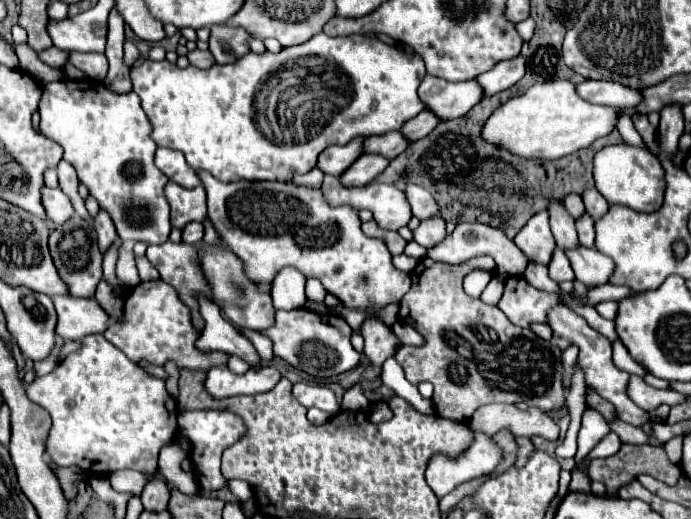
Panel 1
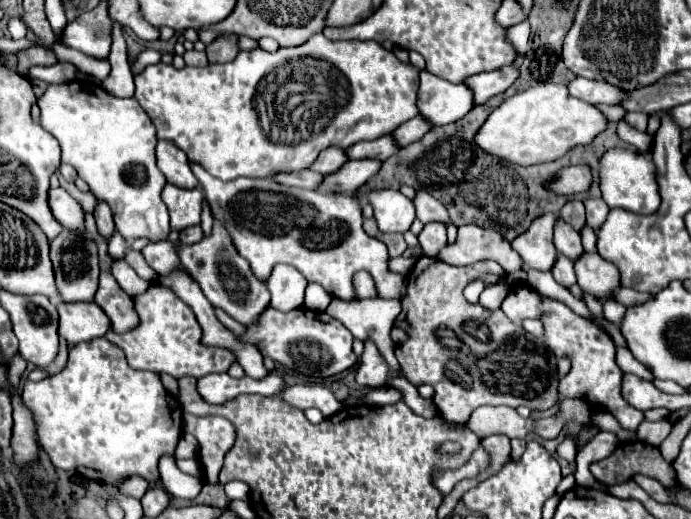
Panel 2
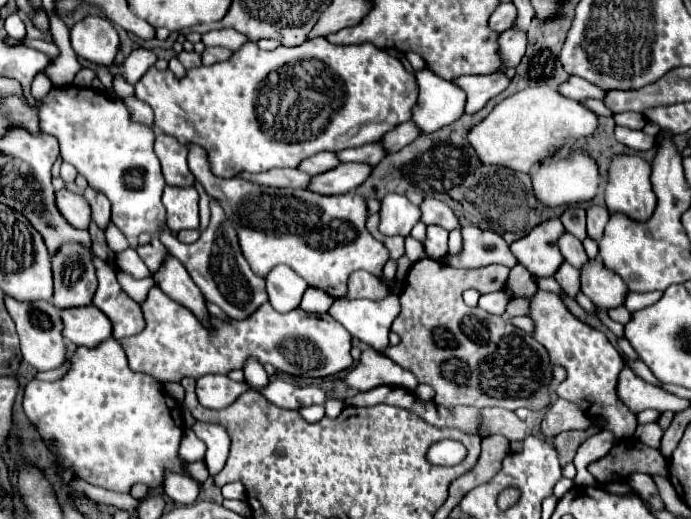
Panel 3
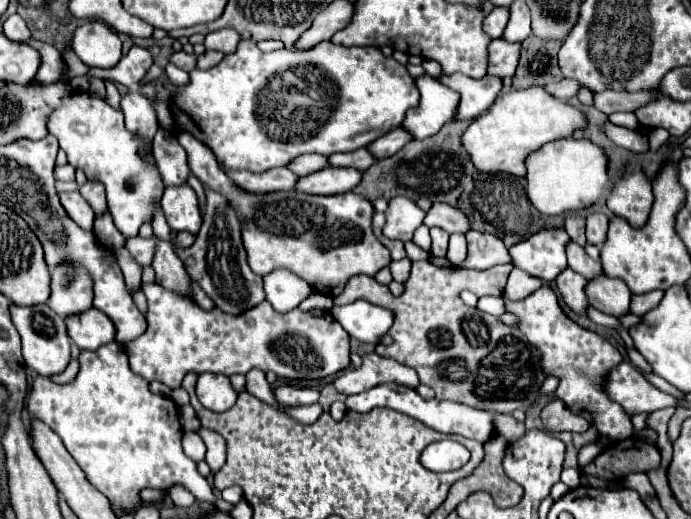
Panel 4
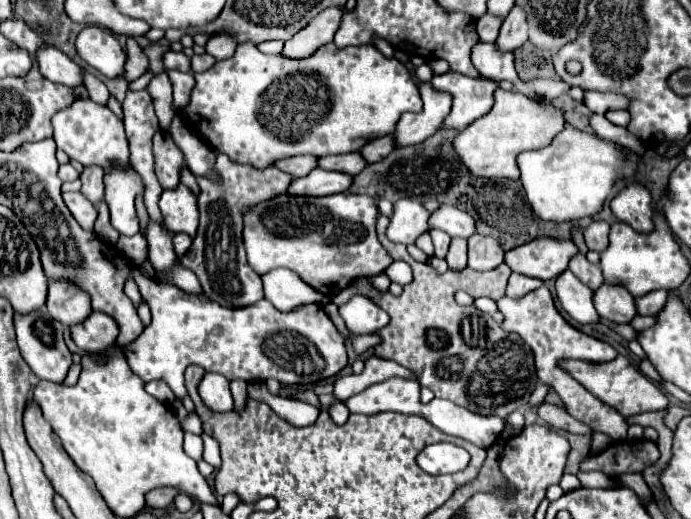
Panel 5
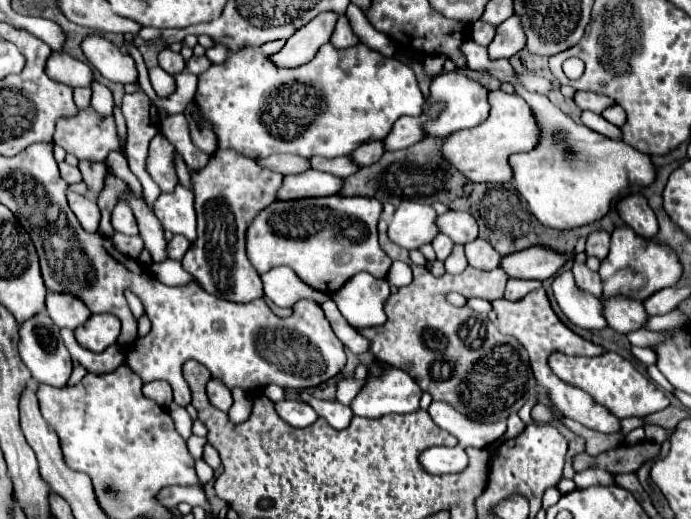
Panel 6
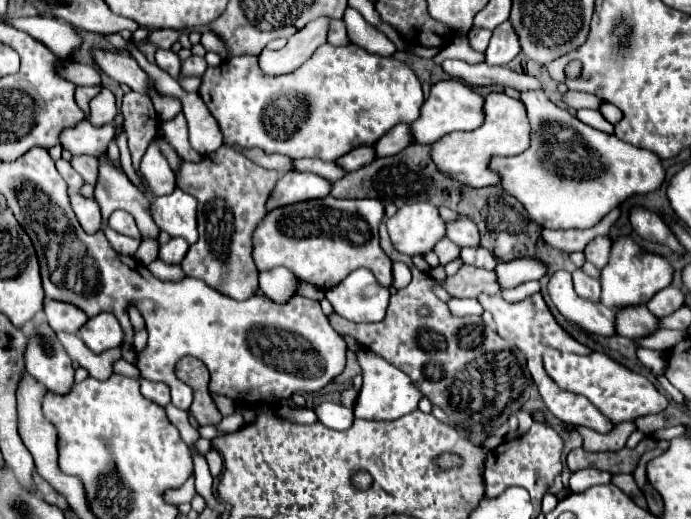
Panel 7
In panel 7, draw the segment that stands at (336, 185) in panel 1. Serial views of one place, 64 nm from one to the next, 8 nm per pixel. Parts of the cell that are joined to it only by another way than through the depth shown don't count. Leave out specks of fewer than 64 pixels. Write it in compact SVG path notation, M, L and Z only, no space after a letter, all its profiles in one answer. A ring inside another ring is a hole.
M430 202L402 206L386 226L394 248L408 256L426 256L446 236L446 222Z

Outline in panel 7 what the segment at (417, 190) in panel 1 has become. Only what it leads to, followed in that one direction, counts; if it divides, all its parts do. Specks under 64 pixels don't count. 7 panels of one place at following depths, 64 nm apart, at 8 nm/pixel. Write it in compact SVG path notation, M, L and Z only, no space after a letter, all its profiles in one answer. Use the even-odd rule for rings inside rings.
M462 218L454 224L446 224L446 236L460 248L468 246L468 248L476 248L480 246L480 238L478 238L478 228L470 218Z

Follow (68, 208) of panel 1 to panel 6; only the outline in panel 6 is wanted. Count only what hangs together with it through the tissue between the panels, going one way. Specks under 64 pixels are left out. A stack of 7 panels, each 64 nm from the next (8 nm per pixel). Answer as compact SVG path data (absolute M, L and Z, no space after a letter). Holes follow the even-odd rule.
M68 192L68 204L70 204L72 212L76 214L76 218L80 220L80 224L86 232L98 232L100 210L98 210L94 200L90 200L86 196L80 196L76 192Z

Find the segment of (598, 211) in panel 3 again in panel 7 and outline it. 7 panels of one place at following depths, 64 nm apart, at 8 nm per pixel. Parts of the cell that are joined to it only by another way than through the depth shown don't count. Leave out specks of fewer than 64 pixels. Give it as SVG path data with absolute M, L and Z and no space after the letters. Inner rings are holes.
M594 238L590 246L586 246L584 256L586 262L592 262L596 268L604 268L608 264L608 256L612 250L612 240L608 238Z

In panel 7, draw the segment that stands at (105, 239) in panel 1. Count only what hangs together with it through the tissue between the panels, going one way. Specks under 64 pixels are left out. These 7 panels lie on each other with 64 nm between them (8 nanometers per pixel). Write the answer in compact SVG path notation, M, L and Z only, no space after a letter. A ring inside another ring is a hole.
M84 154L82 156L72 156L70 164L84 178L84 182L96 184L96 166L98 166L98 162L96 162L94 156L84 156Z

